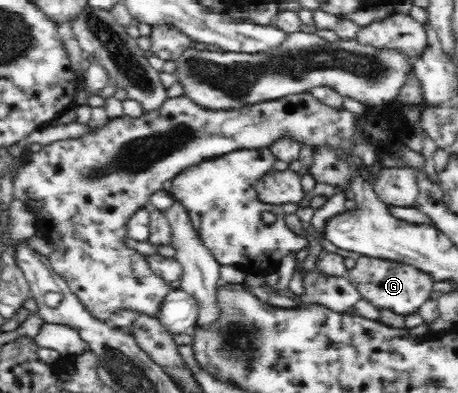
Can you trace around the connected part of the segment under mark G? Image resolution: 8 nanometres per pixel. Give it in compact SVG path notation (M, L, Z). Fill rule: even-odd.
M361 256L347 275L351 283L361 292L361 297L375 308L390 309L402 316L418 310L430 297L435 283L429 275L406 263L367 256Z

